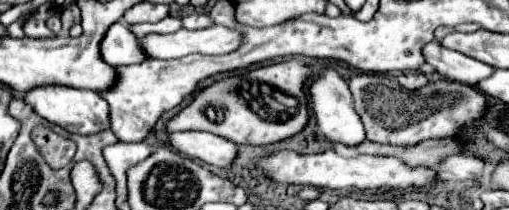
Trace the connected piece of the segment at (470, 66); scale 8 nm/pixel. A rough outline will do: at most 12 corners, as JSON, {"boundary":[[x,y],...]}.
{"boundary":[[439,42],[423,48],[425,62],[441,78],[475,84],[493,66]]}

